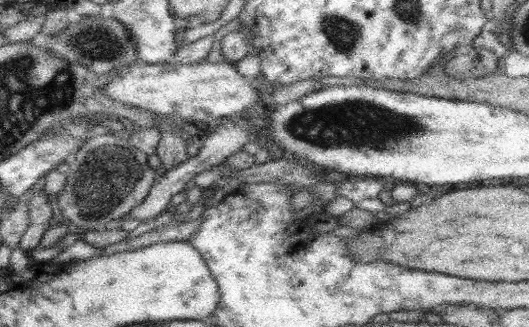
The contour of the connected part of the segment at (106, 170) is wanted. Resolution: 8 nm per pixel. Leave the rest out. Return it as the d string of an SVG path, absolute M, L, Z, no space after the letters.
M120 134L98 135L86 139L77 149L75 160L64 167L67 183L57 198L63 217L85 230L103 230L107 223L119 220L137 207L150 192L157 178L156 170L149 167L148 155L140 149L130 146Z

